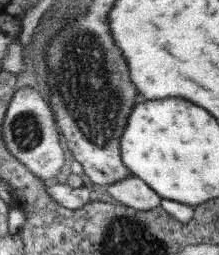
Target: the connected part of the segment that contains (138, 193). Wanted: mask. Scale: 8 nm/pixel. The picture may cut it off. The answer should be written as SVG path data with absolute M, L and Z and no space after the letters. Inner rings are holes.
M135 175L106 186L106 191L113 201L119 201L136 210L154 210L163 201L142 178Z

